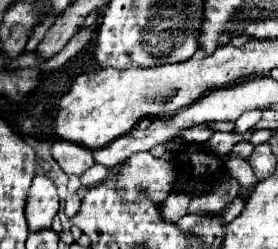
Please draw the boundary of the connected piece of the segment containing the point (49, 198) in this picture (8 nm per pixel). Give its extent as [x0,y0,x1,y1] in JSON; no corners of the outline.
[25,175,61,231]

